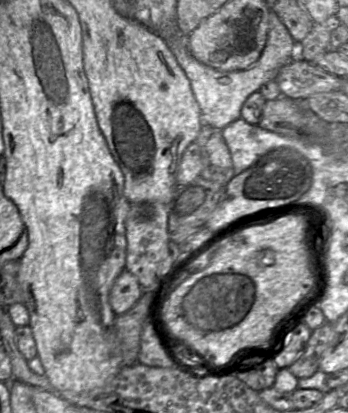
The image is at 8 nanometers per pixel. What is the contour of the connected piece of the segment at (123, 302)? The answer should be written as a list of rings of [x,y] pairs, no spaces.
[[[124,270],[114,281],[109,295],[109,303],[115,315],[131,309],[142,295],[142,286],[137,277]]]

